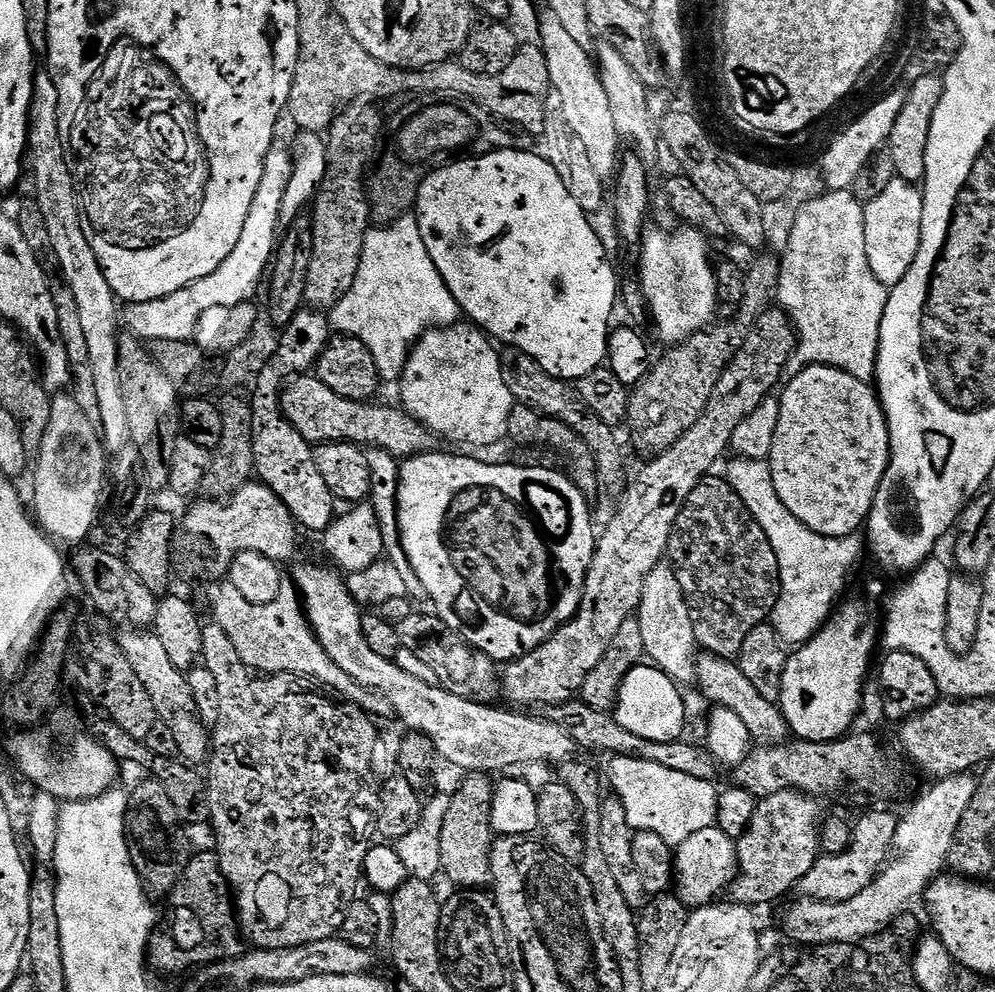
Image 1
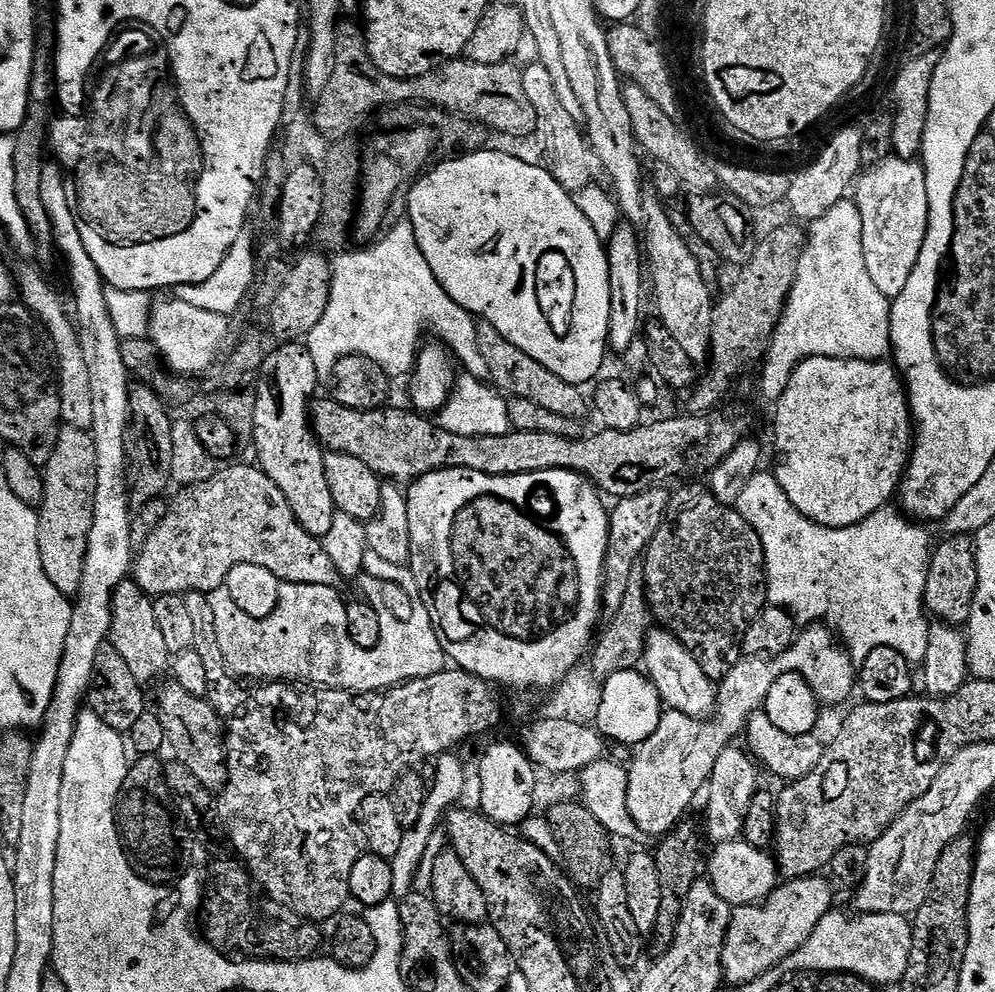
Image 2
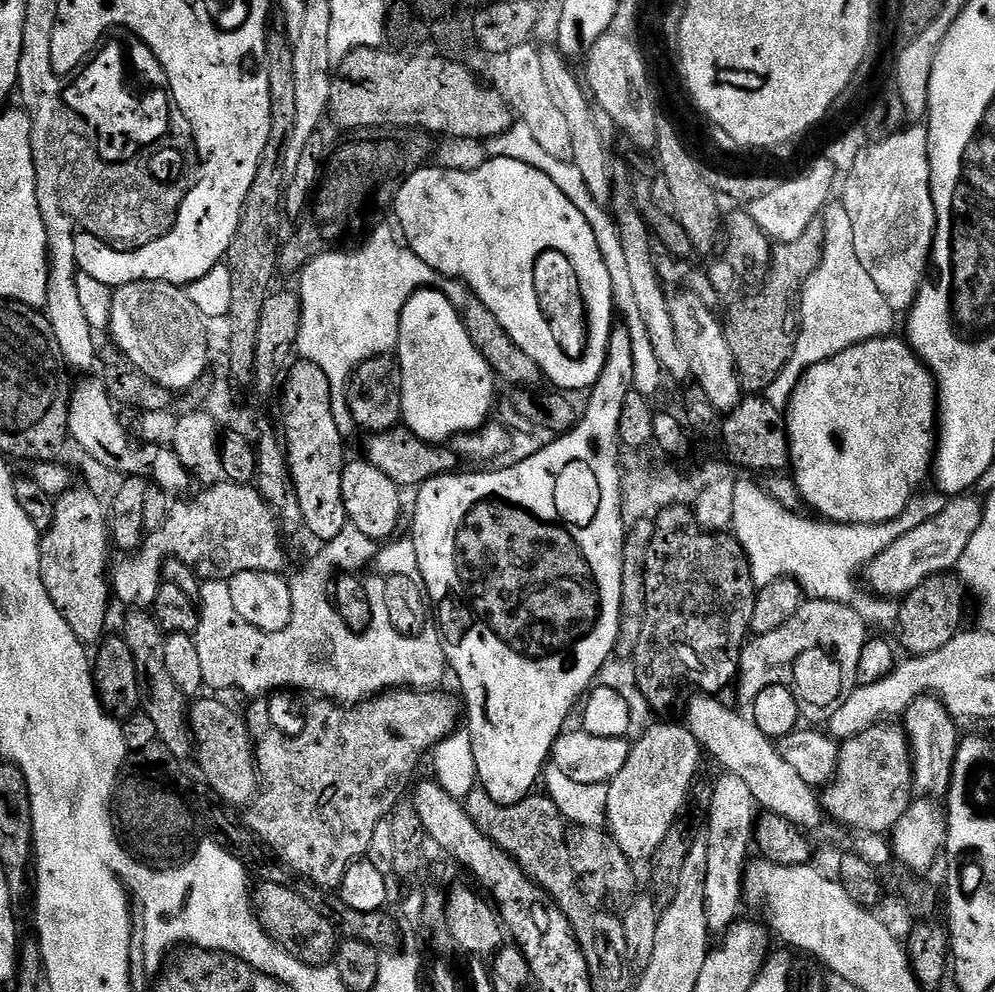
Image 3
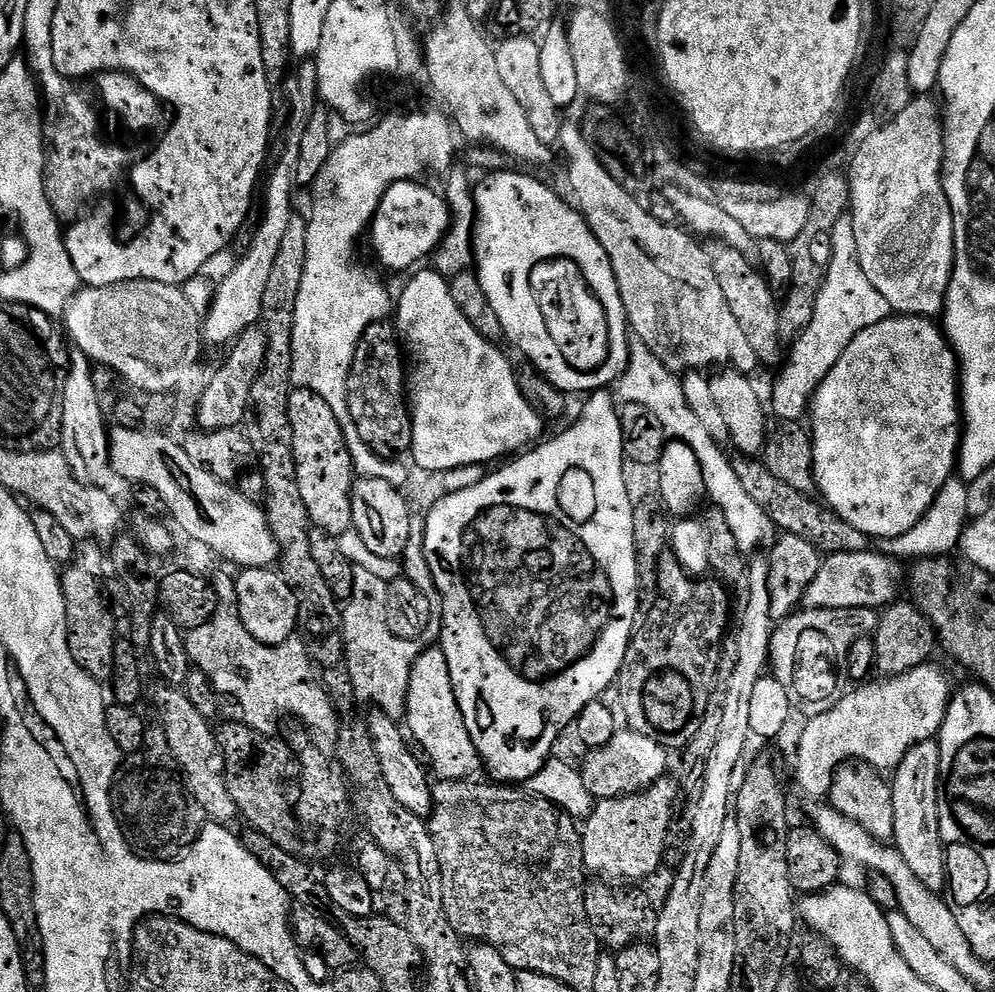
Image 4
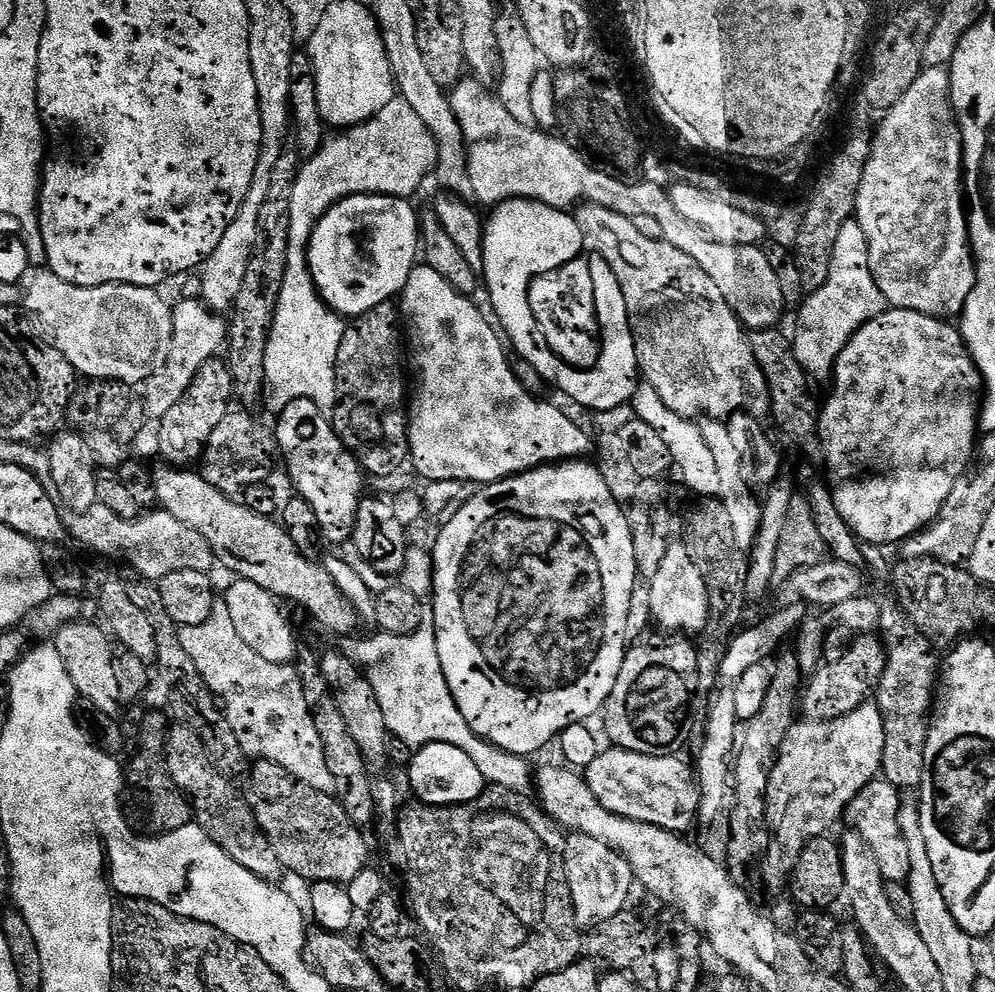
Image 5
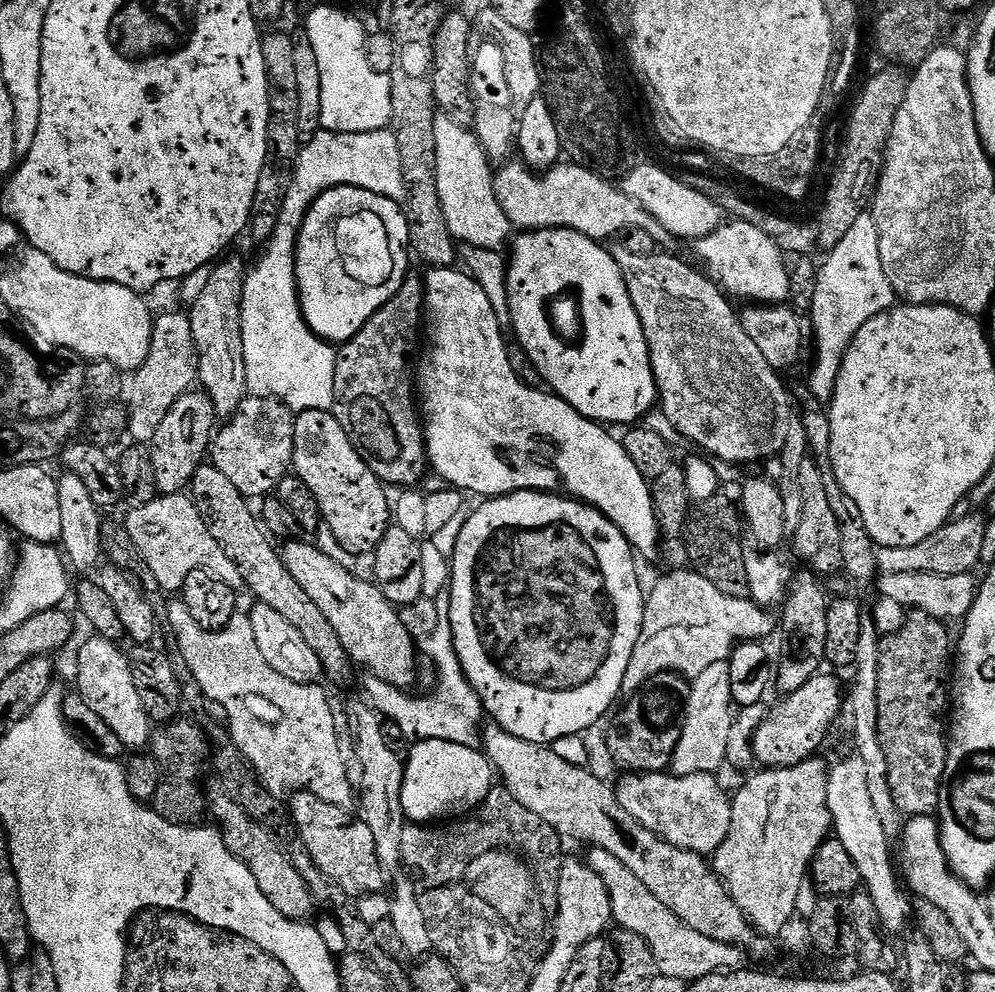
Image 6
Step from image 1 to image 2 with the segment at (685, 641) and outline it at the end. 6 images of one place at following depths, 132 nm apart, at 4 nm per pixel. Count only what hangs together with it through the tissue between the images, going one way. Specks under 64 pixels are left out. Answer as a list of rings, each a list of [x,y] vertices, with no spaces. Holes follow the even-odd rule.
[[[664,626],[656,627],[649,631],[648,640],[644,643],[642,664],[648,679],[659,690],[661,701],[673,712],[701,718],[711,717],[716,711],[717,685],[704,673],[694,654],[675,632]]]

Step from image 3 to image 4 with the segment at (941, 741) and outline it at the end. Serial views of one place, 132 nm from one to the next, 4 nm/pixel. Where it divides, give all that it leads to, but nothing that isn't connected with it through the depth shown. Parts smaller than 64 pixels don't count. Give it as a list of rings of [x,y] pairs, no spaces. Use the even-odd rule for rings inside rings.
[[[935,739],[923,740],[903,756],[902,762],[894,769],[894,778],[892,777],[890,782],[894,798],[894,846],[902,854],[906,866],[917,875],[918,880],[937,894],[947,885],[944,844],[941,841],[941,826],[938,822],[940,774],[940,745]]]

